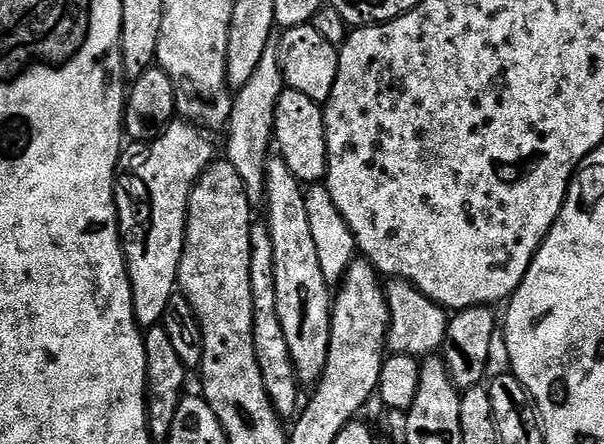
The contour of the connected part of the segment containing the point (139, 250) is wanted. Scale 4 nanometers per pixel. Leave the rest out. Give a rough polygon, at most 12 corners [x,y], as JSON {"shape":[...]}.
{"shape":[[175,120],[114,179],[134,311],[176,293],[190,194],[213,138]]}

